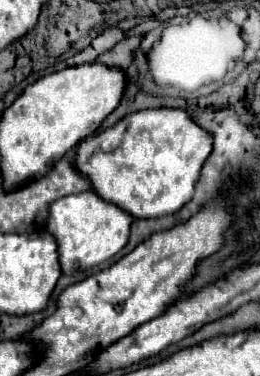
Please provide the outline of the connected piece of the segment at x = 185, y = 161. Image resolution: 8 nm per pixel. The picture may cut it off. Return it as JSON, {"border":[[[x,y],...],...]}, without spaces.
{"border":[[[144,109],[114,127],[84,139],[74,151],[74,167],[90,179],[90,189],[134,219],[178,213],[192,197],[212,139],[182,109]]]}

